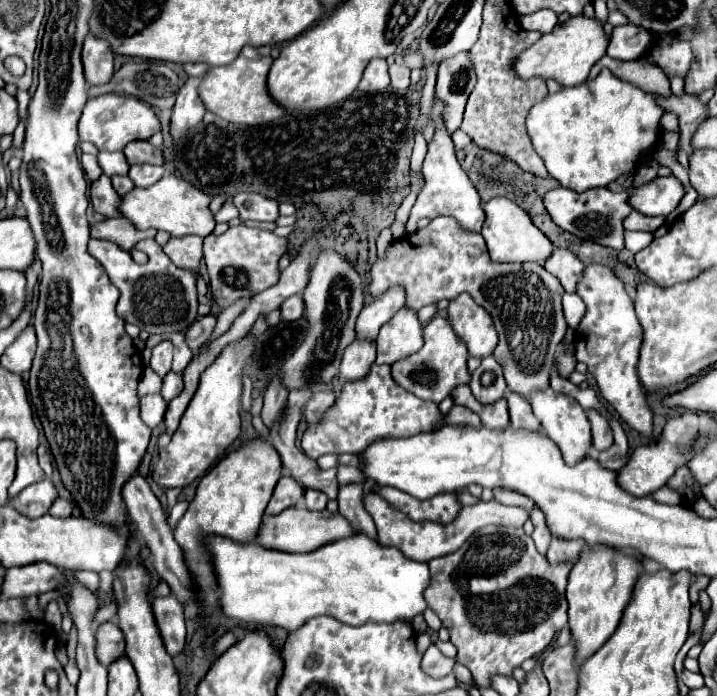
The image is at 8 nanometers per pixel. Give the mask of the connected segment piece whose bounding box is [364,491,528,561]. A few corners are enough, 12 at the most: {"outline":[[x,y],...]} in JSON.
{"outline":[[364,495],[380,545],[408,559],[450,555],[486,525],[522,527],[528,513],[498,501],[462,507],[452,523],[412,521]]}

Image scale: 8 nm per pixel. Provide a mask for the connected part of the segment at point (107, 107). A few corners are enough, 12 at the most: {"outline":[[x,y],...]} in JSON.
{"outline":[[136,97],[88,99],[80,141],[100,151],[150,139],[160,119]]}

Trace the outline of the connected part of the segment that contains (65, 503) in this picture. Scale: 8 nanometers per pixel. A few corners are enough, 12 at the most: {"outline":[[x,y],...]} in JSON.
{"outline":[[56,497],[52,517],[68,517],[74,511],[72,501]]}

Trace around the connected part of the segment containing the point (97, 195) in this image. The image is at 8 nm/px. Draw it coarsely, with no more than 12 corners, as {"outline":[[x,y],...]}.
{"outline":[[108,175],[90,183],[90,201],[104,217],[118,215],[120,195]]}

